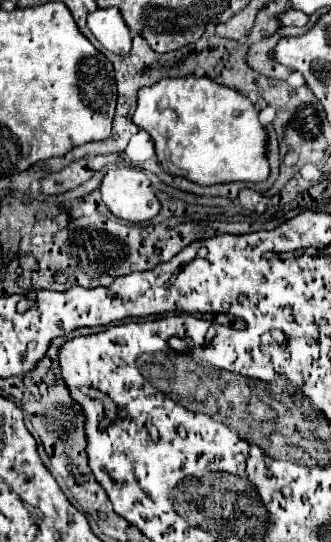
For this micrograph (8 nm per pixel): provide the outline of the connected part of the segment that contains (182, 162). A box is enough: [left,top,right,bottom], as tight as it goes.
[133,76,269,186]

